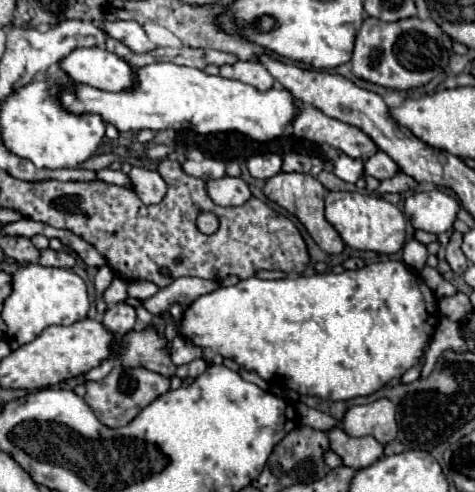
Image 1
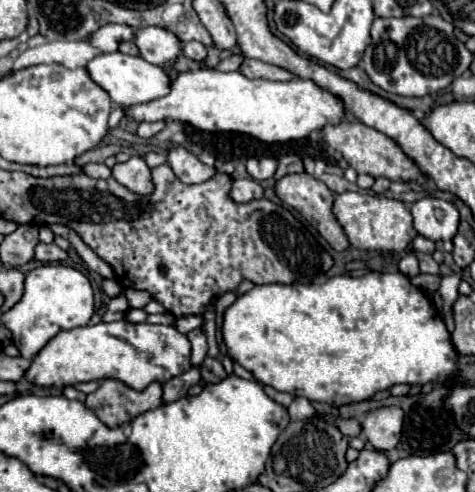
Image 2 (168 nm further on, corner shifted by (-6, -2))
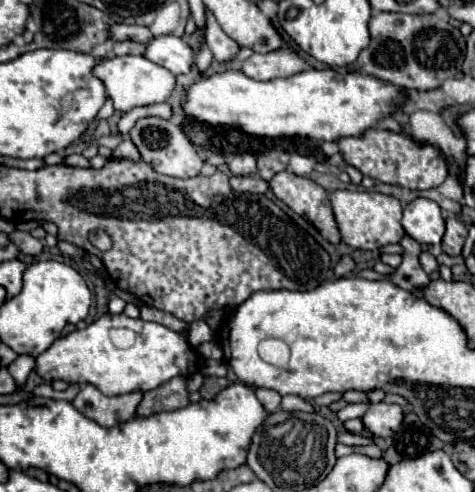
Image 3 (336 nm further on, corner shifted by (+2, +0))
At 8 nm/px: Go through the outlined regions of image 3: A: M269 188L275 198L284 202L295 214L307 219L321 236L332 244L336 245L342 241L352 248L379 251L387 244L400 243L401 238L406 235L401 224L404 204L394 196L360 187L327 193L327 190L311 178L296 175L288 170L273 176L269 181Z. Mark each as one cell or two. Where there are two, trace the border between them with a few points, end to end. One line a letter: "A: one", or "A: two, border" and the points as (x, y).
A: two, border (329, 193), (330, 207), (341, 240)

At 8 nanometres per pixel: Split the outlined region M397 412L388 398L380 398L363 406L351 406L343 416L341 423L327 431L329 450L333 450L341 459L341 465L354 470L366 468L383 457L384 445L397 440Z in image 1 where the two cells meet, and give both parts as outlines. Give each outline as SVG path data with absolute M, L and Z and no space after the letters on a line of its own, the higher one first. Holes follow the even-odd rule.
M380 398L363 406L348 408L340 427L348 436L373 436L385 445L397 440L397 412L391 400Z
M340 427L327 431L329 450L333 450L341 459L341 465L354 470L366 468L383 457L384 444L375 440L373 436L355 438L348 436Z

